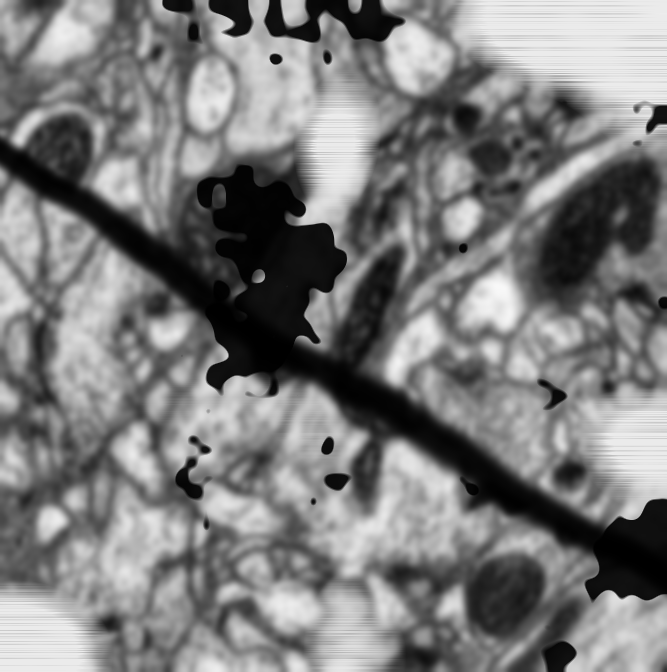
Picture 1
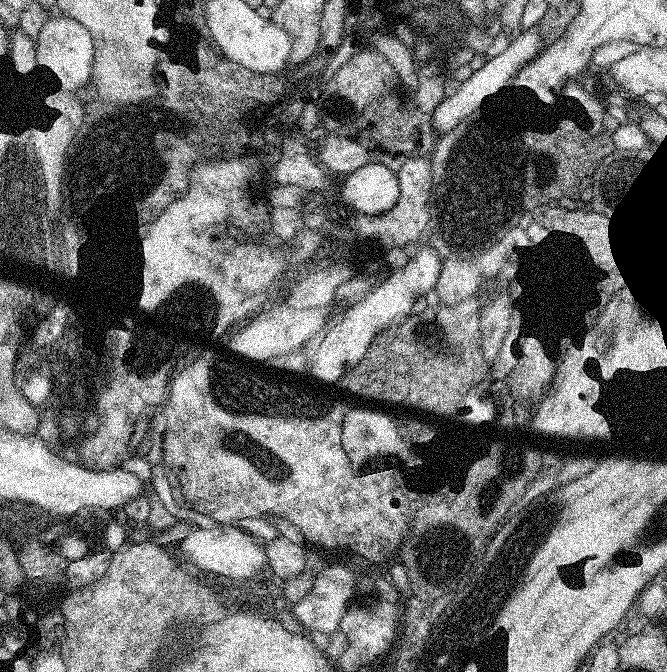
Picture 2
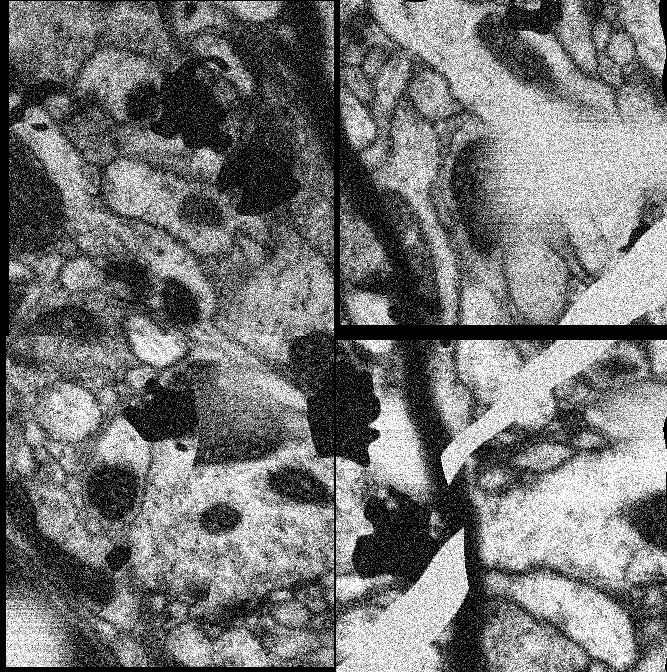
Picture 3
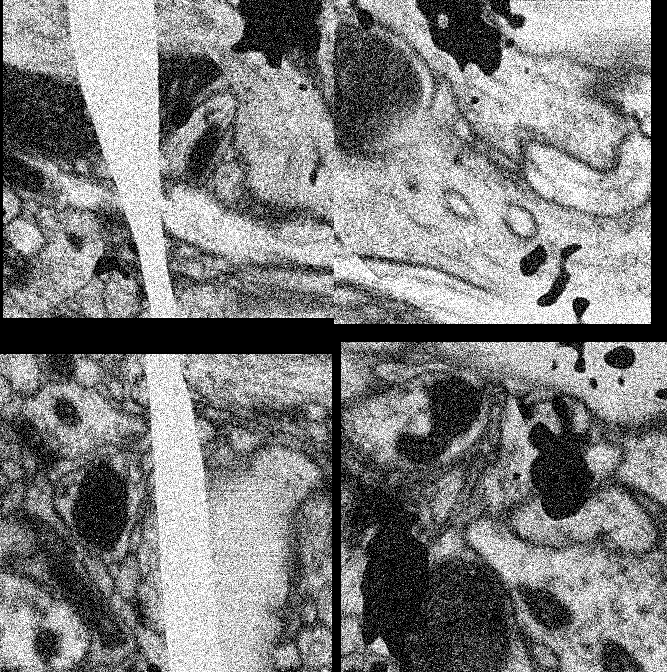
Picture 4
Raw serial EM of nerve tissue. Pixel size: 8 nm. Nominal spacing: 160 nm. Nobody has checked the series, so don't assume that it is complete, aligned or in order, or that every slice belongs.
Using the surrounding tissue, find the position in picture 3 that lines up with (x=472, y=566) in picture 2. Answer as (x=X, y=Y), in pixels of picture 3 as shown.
(x=78, y=604)

